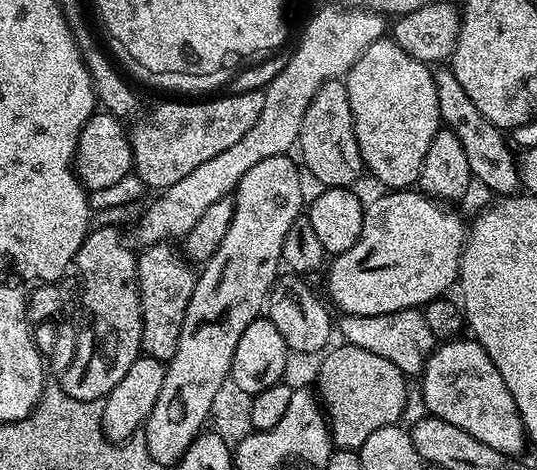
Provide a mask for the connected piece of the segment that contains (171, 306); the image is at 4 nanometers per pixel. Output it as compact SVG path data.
M169 241L157 242L145 247L137 255L138 259L138 291L140 292L140 312L142 313L142 348L149 357L169 364L172 356L176 356L176 348L180 340L180 328L184 328L184 312L192 300L196 270L184 257L183 251Z

